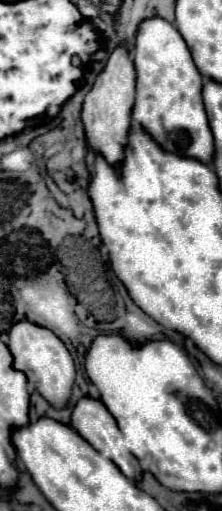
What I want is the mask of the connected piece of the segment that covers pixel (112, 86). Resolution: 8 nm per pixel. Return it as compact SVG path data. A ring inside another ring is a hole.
M121 42L115 46L111 52L105 68L97 74L95 84L91 92L87 92L85 102L83 102L83 124L85 124L85 134L87 142L95 152L101 152L109 164L119 164L123 158L123 150L127 144L127 130L131 126L131 108L135 102L135 66L129 56L129 50Z

